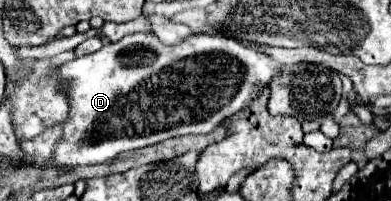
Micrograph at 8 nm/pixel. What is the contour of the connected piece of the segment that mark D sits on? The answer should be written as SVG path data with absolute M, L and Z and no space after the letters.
M133 33L133 35L125 35L121 41L117 43L105 43L97 53L87 55L87 57L77 57L65 65L59 67L59 81L65 85L65 91L69 95L69 103L71 103L71 111L69 111L69 121L59 123L57 127L47 129L41 137L33 139L33 141L21 141L21 149L27 153L27 165L95 165L95 163L105 163L111 161L113 157L117 157L119 153L125 151L133 151L133 149L141 149L147 145L155 145L161 143L165 139L171 137L181 137L181 135L189 135L189 133L209 133L213 131L219 123L223 123L225 117L231 117L233 113L241 111L243 107L247 107L247 103L251 103L257 97L257 91L261 91L263 85L271 83L273 75L277 75L279 65L269 59L265 53L259 53L253 47L247 47L235 39L227 39L227 37L217 37L217 35L189 35L187 39L183 39L177 45L163 45L159 41L157 35L153 33Z

